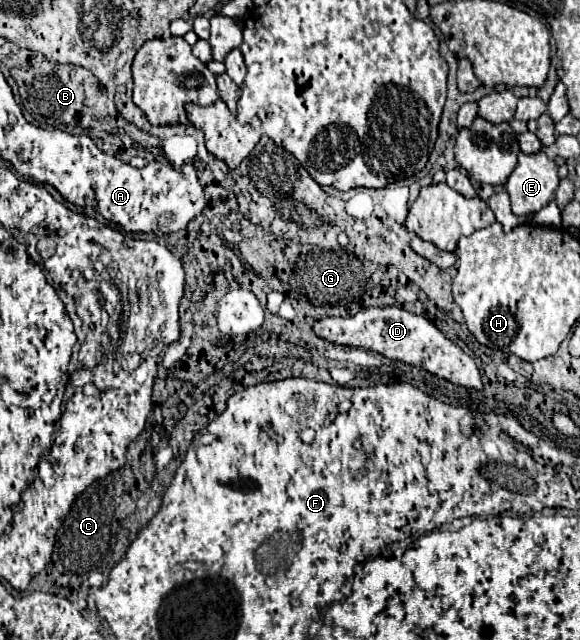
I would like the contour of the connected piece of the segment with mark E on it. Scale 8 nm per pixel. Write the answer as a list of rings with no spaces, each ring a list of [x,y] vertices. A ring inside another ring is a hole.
[[[544,151],[530,155],[518,153],[518,165],[504,187],[510,195],[514,215],[538,213],[550,199],[554,199],[558,187],[558,165],[548,159]]]

